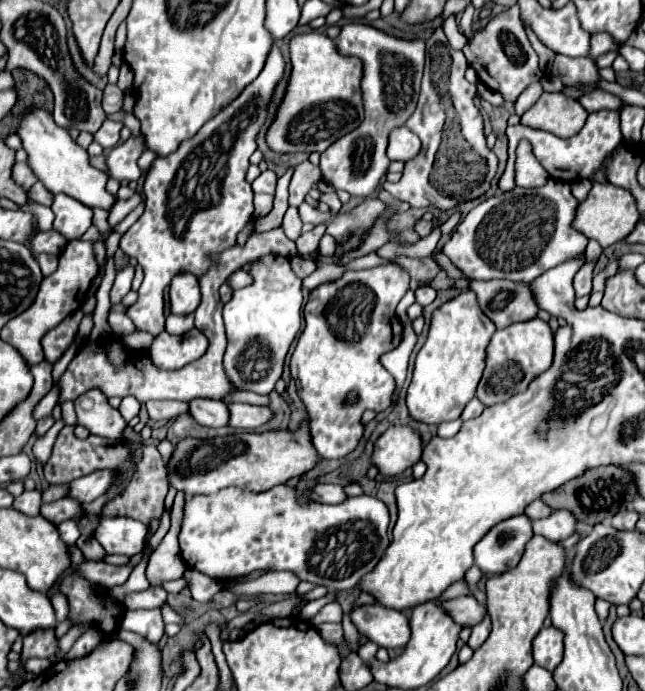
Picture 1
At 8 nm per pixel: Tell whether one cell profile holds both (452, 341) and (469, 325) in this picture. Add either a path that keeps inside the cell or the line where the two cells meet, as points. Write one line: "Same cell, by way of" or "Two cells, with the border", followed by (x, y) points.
Same cell, by way of (460, 335)

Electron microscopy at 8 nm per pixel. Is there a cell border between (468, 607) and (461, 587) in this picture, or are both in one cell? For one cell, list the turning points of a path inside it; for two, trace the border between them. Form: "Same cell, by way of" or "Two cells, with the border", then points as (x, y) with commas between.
Two cells, with the border (440, 599), (450, 600), (456, 597), (463, 597), (472, 594)

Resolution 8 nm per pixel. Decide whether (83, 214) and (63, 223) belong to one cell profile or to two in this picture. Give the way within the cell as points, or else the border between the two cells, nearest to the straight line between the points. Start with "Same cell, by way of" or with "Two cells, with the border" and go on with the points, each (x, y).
Same cell, by way of (73, 222)

